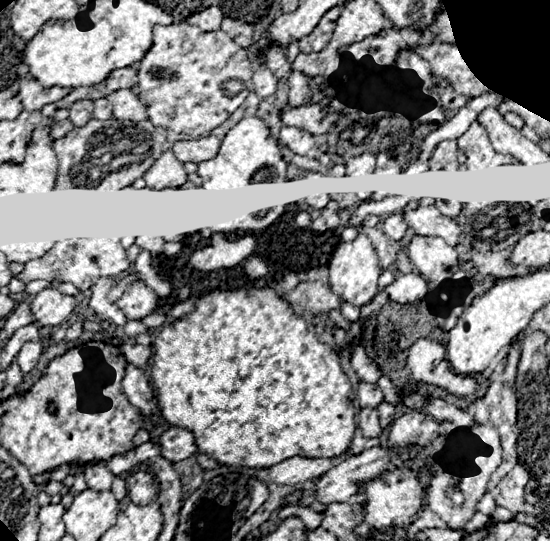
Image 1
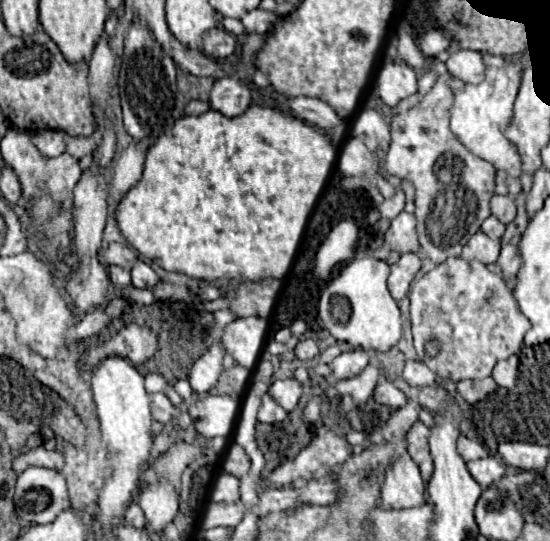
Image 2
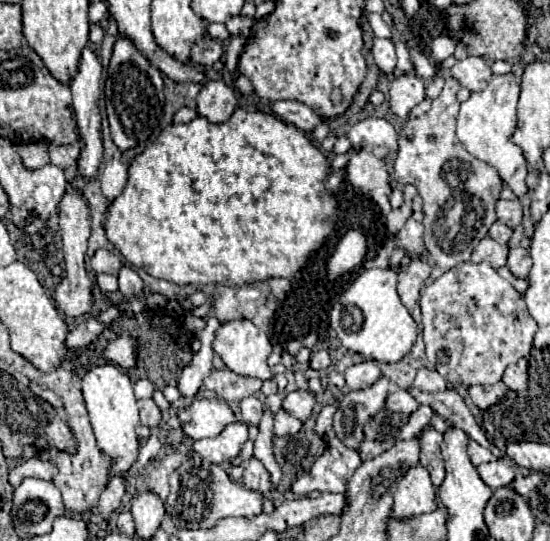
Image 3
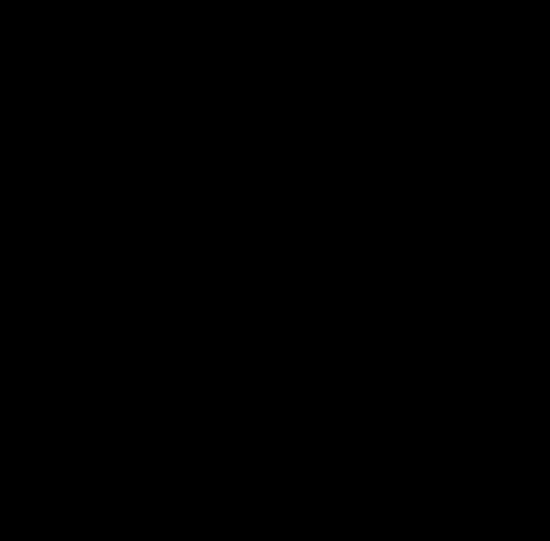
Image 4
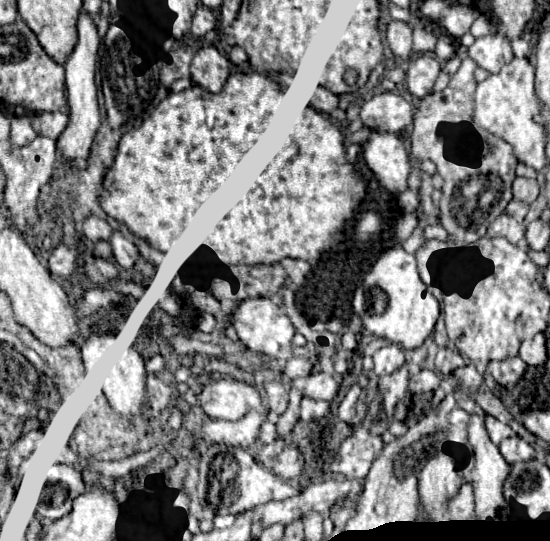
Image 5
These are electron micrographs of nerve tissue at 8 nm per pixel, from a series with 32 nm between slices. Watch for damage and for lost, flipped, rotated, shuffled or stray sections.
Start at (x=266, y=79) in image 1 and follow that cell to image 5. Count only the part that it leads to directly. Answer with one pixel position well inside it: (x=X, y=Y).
(x=447, y=361)

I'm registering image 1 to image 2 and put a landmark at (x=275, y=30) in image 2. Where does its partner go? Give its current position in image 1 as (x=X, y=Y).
(x=96, y=461)

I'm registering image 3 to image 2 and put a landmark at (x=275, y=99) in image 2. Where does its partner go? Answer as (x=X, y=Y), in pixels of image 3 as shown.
(x=258, y=103)

